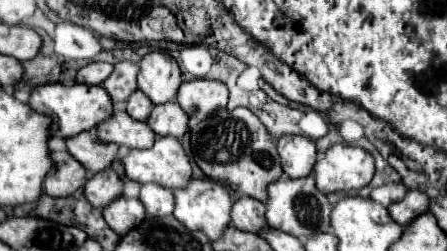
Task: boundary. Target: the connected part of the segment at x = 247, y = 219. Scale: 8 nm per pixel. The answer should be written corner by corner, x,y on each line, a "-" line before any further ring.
241,196
239,200
235,200
231,218
233,218
233,226
243,232
259,234
261,230
269,228
265,220
265,204
249,196

